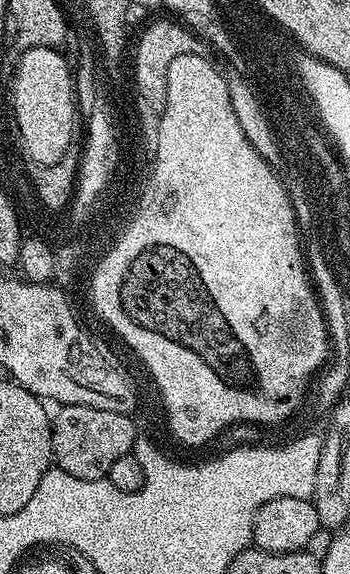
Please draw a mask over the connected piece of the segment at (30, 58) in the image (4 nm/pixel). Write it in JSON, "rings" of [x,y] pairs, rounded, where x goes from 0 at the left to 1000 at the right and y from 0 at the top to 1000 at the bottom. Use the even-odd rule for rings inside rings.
{"rings":[[[114,84],[97,85],[71,96],[63,103],[63,127],[51,131],[51,143],[46,146],[46,202],[63,207],[63,244],[57,246],[66,258],[89,263],[100,277],[163,277],[169,270],[191,270],[197,253],[203,254],[211,244],[200,233],[200,204],[217,195],[217,162],[214,162],[214,127],[206,124],[206,111],[186,105],[180,92],[160,84]]]}

